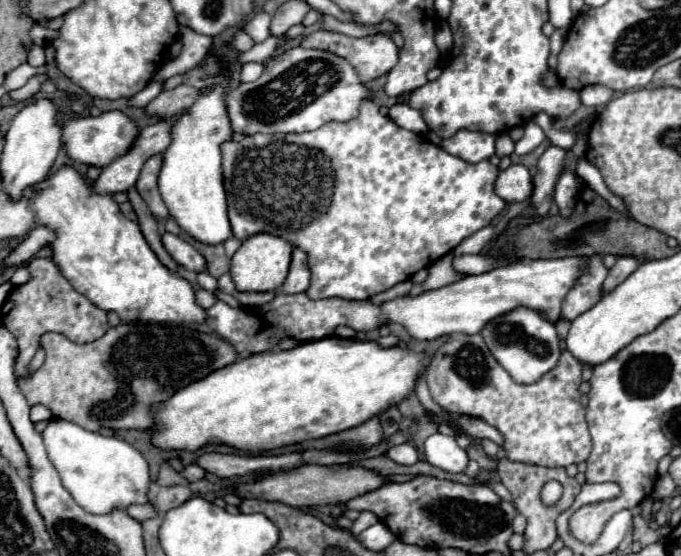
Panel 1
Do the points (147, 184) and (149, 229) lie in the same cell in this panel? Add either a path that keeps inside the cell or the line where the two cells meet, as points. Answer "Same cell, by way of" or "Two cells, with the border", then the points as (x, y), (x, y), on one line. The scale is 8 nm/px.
Two cells, with the border (135, 187), (149, 207), (151, 214), (156, 218)

